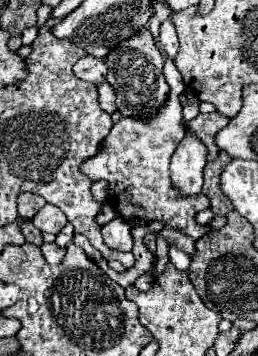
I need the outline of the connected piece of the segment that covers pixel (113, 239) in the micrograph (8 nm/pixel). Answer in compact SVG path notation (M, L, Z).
M114 219L114 221L106 223L102 227L102 235L104 235L104 241L108 247L120 249L120 251L132 251L134 239L132 239L132 227L128 225L128 221Z

